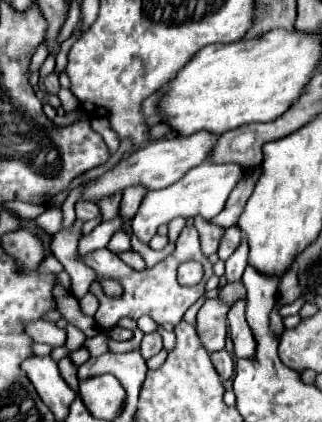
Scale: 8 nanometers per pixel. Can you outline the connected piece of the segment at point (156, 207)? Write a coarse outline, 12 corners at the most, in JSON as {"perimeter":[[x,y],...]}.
{"perimeter":[[199,164],[175,186],[147,192],[131,228],[143,242],[177,216],[219,214],[243,176]]}

